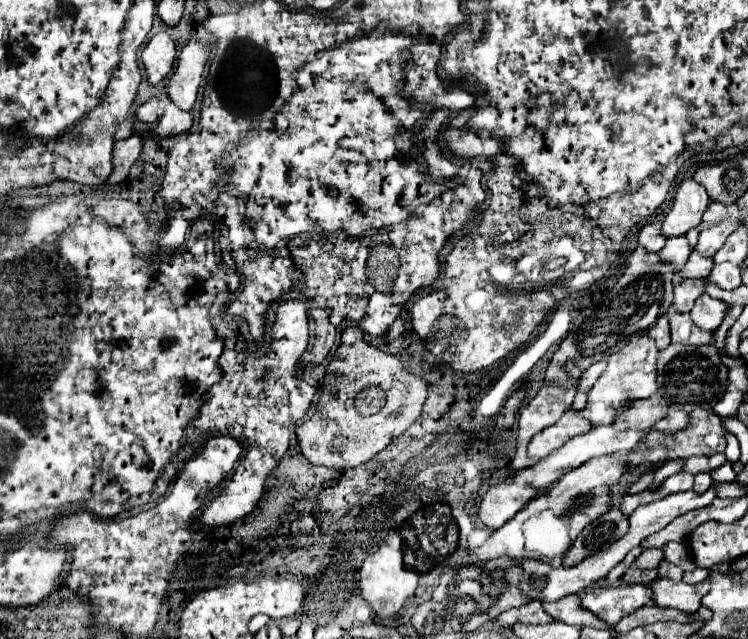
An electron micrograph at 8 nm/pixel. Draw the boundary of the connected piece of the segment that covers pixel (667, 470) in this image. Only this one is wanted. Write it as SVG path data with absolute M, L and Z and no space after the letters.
M678 458L674 460L669 460L664 464L662 464L662 466L660 466L660 468L658 468L658 470L656 470L654 473L652 486L661 484L668 477L681 471L683 469L684 462L685 462L685 459Z

